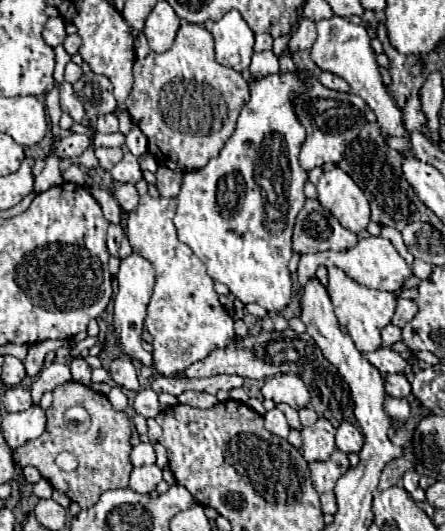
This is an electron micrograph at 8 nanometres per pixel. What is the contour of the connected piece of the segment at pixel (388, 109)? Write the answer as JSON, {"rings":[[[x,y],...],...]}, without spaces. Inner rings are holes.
{"rings":[[[331,16],[327,20],[317,22],[317,40],[311,48],[311,60],[327,72],[333,72],[347,80],[351,86],[351,92],[361,96],[367,106],[375,112],[377,124],[381,134],[385,136],[397,136],[397,138],[409,138],[409,132],[403,124],[401,110],[393,102],[393,98],[387,94],[387,88],[383,86],[381,74],[379,74],[379,64],[377,64],[377,54],[371,48],[371,36],[363,26],[355,26],[353,22],[341,18],[341,16]]]}

